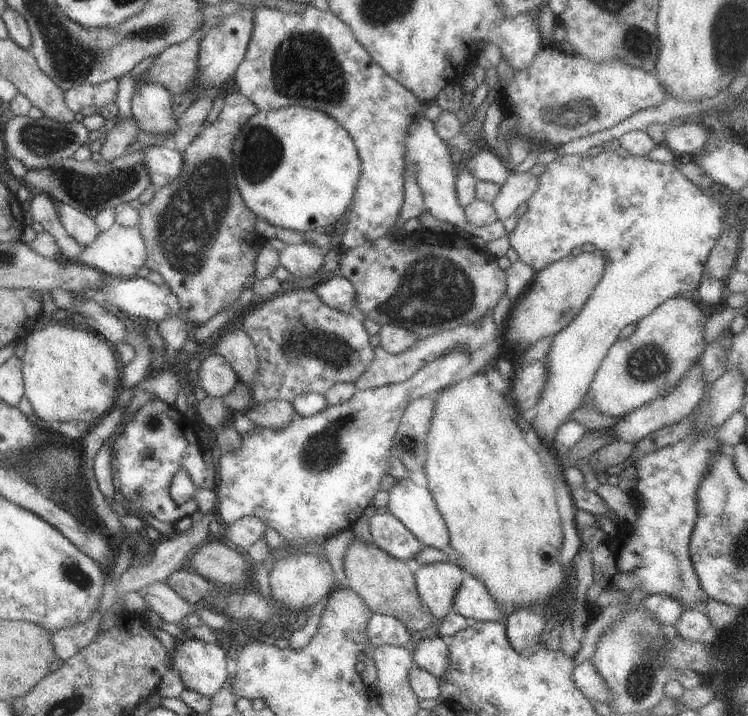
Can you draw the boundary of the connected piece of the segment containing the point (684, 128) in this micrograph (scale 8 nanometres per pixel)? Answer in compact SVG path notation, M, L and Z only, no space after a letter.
M700 122L668 126L662 144L678 158L688 159L707 142L713 129L705 128Z

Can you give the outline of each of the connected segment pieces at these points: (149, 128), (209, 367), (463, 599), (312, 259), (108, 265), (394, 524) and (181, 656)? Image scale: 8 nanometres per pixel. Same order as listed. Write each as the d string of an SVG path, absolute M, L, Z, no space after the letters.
M151 81L138 84L132 96L132 115L142 131L169 134L178 117L172 110L173 95L163 85Z
M219 355L210 356L201 363L192 377L195 386L200 386L208 397L224 397L240 382L232 366Z
M467 577L456 594L453 614L475 621L504 621L506 614L477 577Z
M314 243L286 244L279 252L279 266L296 277L310 277L322 267L326 251Z
M114 224L108 230L99 232L98 237L92 242L92 245L85 247L84 252L72 260L72 262L93 267L106 277L128 279L137 277L138 271L145 266L146 258L145 243L137 228Z
M391 513L386 514L374 514L367 518L367 530L369 533L369 538L371 542L380 548L385 554L388 554L394 559L399 559L400 561L412 561L412 566L414 566L414 558L421 554L425 548L413 535L412 532L402 522L398 521Z
M188 638L186 641L179 640L175 649L169 654L171 666L182 679L184 687L212 699L229 681L231 663L227 652L219 643L208 644L202 640Z

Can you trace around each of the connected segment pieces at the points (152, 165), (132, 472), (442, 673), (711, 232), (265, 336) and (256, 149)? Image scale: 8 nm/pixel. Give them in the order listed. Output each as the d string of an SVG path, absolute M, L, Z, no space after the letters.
M152 146L144 150L143 164L156 188L171 184L184 167L183 153L166 146Z
M155 397L148 400L135 414L117 438L112 450L113 484L118 498L140 507L148 516L159 521L176 524L199 510L195 499L176 504L170 497L170 487L176 473L180 470L187 472L192 484L198 489L216 490L216 465L214 462L204 462L204 447L196 434L198 426L175 406Z
M434 636L434 638L426 638L418 641L417 647L412 650L413 662L417 668L432 674L438 681L444 681L449 670L449 640L442 636Z
M613 151L589 159L587 155L561 155L546 166L539 177L536 192L527 201L528 211L518 218L518 225L510 234L511 247L518 253L520 261L533 267L536 273L569 256L575 247L588 243L596 246L606 260L600 283L576 318L555 335L546 356L549 380L542 399L531 412L528 425L532 426L540 443L554 451L566 450L566 446L555 441L557 429L568 420L572 410L581 406L600 362L612 344L619 340L620 332L649 316L669 299L684 297L700 285L704 264L725 228L726 213L732 208L722 196L718 199L716 194L710 194L687 180L674 162L660 163L633 155L622 158Z
M311 289L280 291L270 299L252 304L242 316L242 329L250 336L258 358L257 376L250 388L251 406L267 399L292 401L301 393L324 395L337 383L354 383L369 367L373 350L362 319L352 313L330 308Z
M294 106L259 111L240 128L232 146L232 169L237 192L255 216L274 227L299 233L321 232L343 217L362 174L357 149L348 132L324 112Z

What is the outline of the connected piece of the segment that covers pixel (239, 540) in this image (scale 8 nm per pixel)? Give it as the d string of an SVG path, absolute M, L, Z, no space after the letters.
M243 517L226 525L223 535L230 546L246 552L257 540L264 537L266 526L257 517Z

